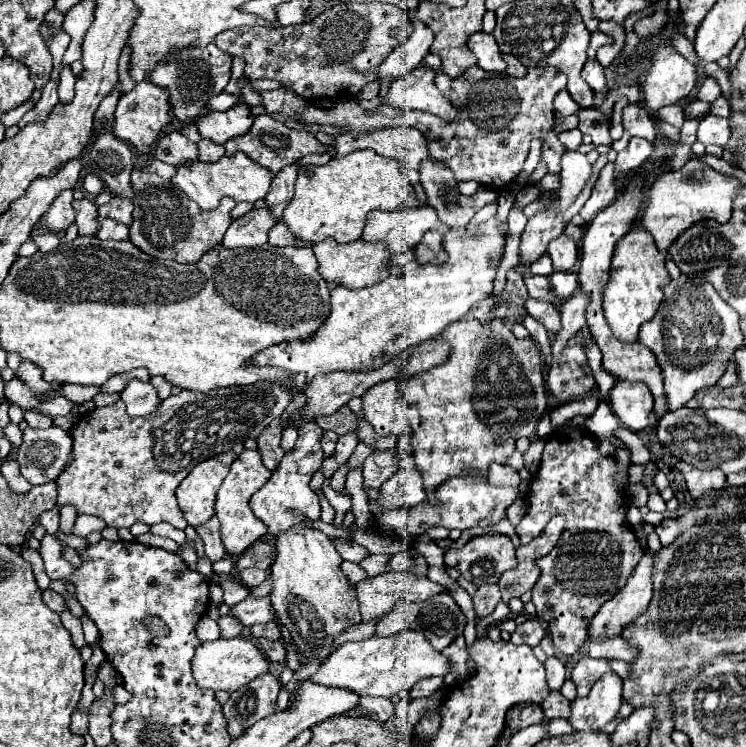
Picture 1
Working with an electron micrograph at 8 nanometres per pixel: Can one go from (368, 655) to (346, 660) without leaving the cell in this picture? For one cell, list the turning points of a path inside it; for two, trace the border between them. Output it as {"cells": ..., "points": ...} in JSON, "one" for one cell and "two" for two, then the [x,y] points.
{"cells":"one","points":[[358,661]]}

